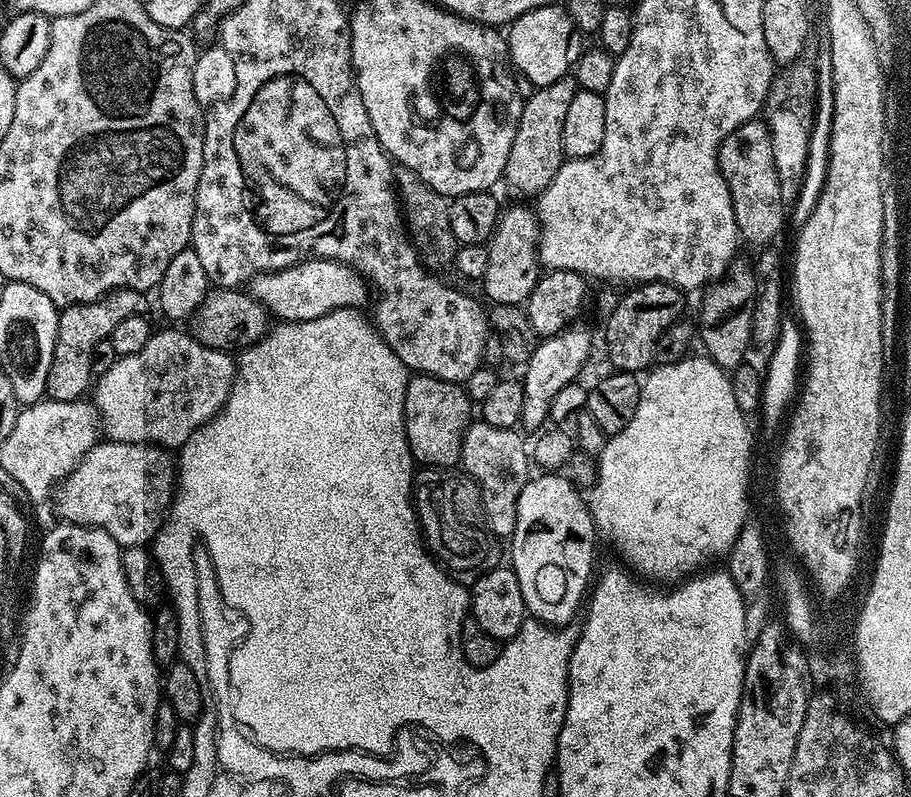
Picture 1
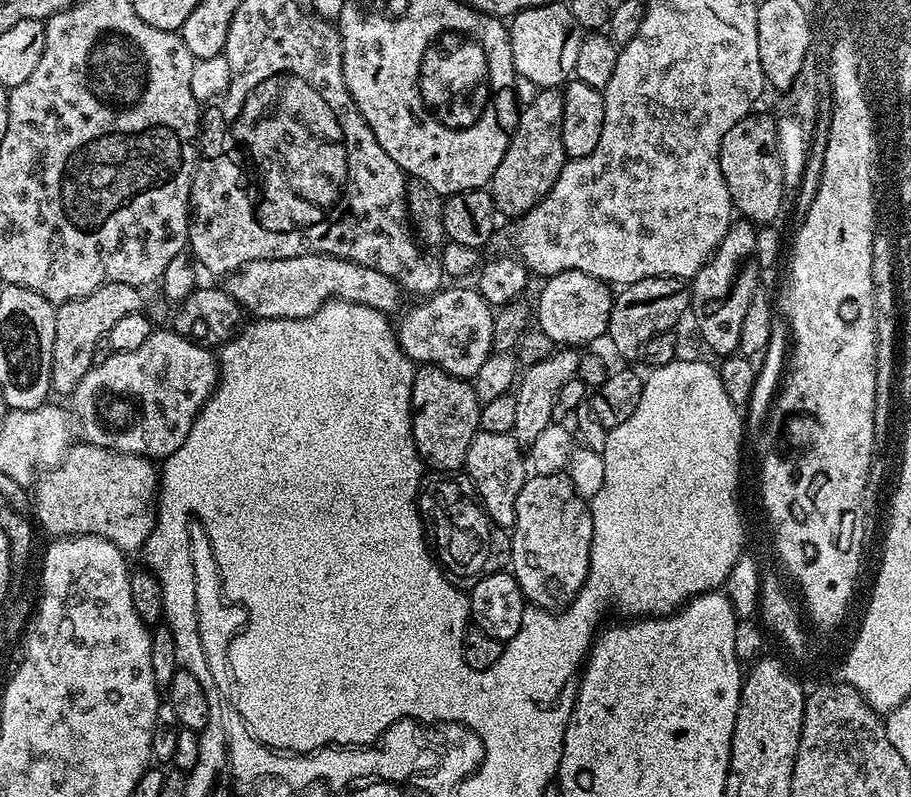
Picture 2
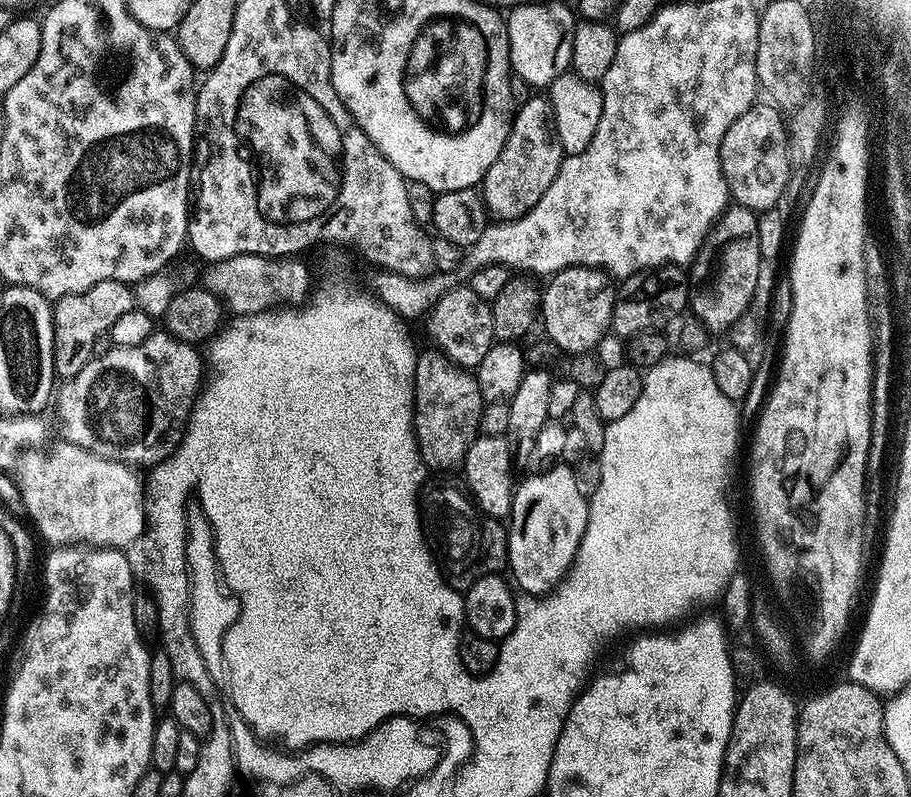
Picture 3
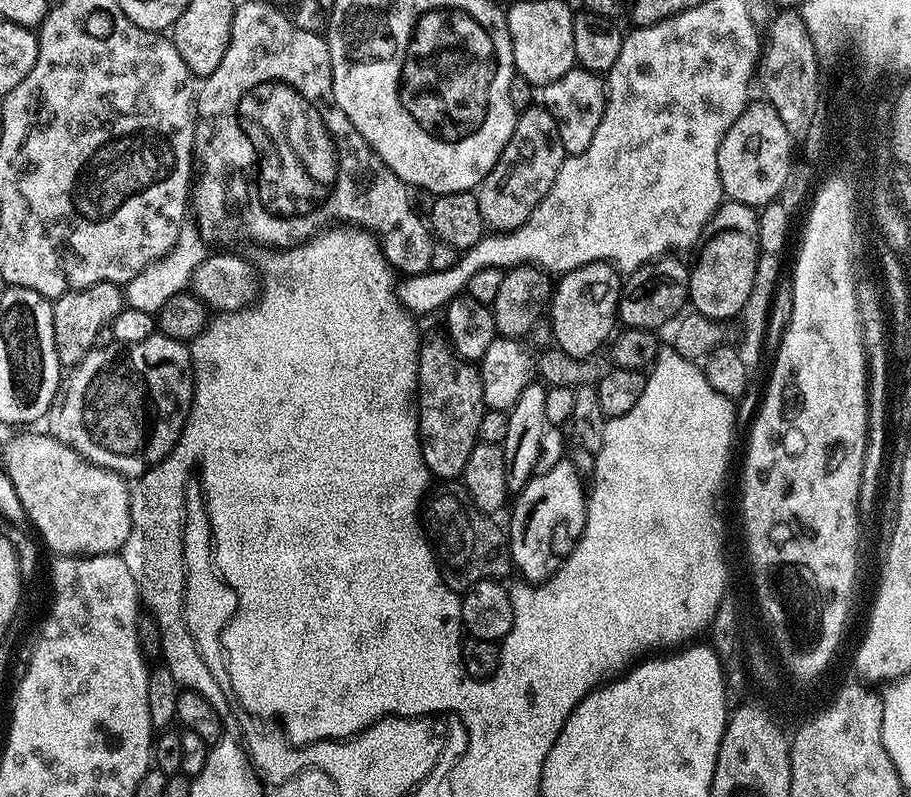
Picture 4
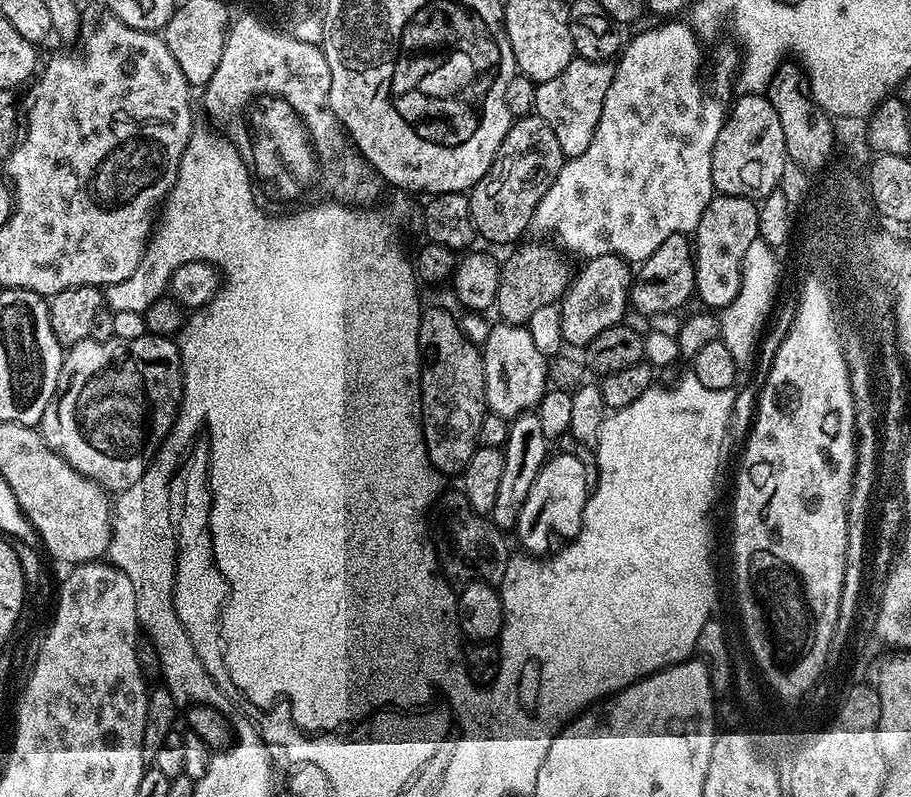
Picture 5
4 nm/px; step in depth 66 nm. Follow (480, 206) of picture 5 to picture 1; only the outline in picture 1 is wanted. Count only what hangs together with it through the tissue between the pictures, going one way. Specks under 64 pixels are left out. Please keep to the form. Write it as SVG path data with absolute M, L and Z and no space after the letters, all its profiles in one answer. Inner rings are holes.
M569 74L558 78L558 82L536 88L533 96L525 102L524 109L519 109L514 146L510 146L510 158L506 158L502 177L503 187L508 187L516 198L539 197L546 186L554 182L554 174L558 174L566 159L562 146L562 126L577 91L575 75Z

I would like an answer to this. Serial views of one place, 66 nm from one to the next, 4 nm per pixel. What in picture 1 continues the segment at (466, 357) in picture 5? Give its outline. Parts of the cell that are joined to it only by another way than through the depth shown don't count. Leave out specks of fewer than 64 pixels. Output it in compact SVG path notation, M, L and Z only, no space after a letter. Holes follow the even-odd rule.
M423 374L413 375L409 379L404 403L404 425L406 442L417 465L441 470L455 469L460 464L464 435L473 420L474 402L461 385Z

